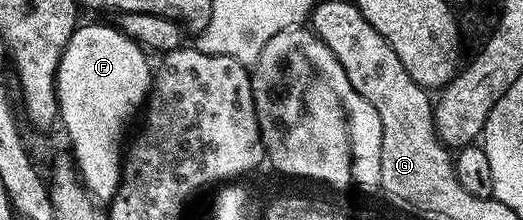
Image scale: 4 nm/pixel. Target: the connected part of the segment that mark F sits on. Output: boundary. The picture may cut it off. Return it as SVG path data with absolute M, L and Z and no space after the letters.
M87 24L76 27L75 33L69 38L69 42L63 51L63 57L59 63L59 69L55 75L55 89L57 90L57 98L59 99L59 120L61 128L67 131L67 140L71 143L69 149L70 155L73 157L73 163L79 173L79 179L86 186L87 191L95 197L99 202L110 202L115 197L115 192L119 188L119 177L123 175L123 165L121 157L125 152L125 140L123 144L123 135L127 132L127 123L135 116L135 111L142 109L146 105L148 96L151 95L151 82L153 79L153 64L150 64L148 53L142 48L136 40L129 38L125 33L119 31L118 27L107 24Z

